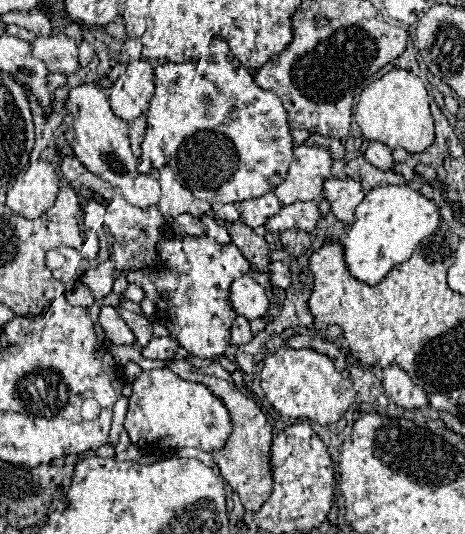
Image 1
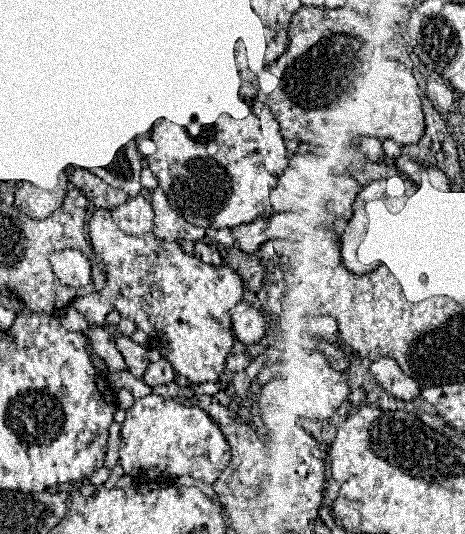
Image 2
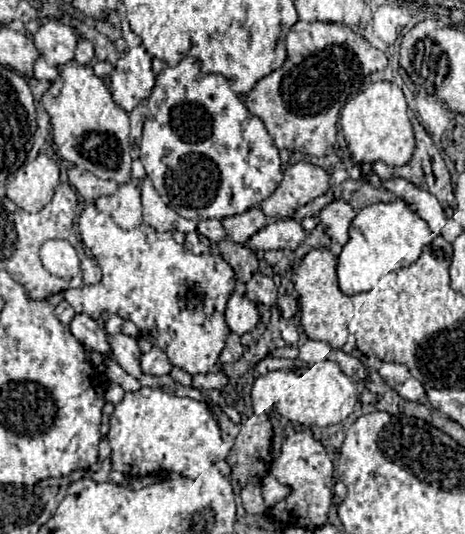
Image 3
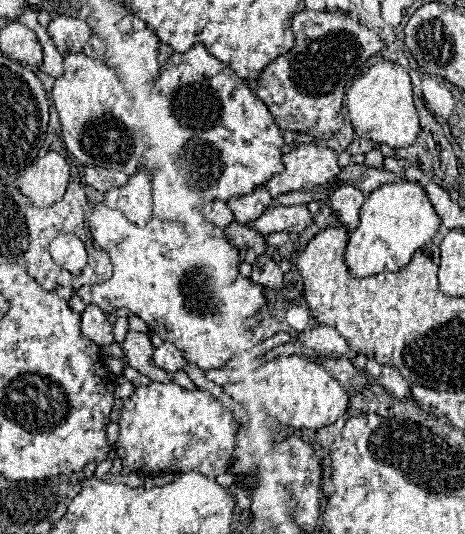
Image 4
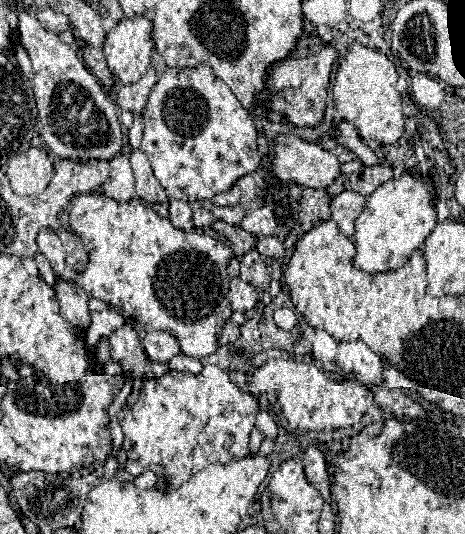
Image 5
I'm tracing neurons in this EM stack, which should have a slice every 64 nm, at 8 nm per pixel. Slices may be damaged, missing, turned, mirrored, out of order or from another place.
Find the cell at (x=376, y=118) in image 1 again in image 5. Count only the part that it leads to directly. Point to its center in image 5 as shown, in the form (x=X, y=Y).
(x=365, y=91)

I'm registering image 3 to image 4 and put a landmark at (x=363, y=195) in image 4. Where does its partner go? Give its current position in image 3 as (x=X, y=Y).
(x=358, y=210)

